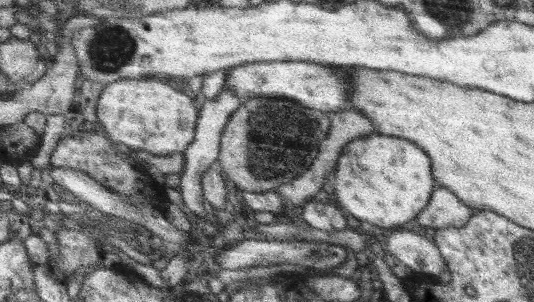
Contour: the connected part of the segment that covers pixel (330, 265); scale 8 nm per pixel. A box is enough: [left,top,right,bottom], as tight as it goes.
[215,238,346,271]

